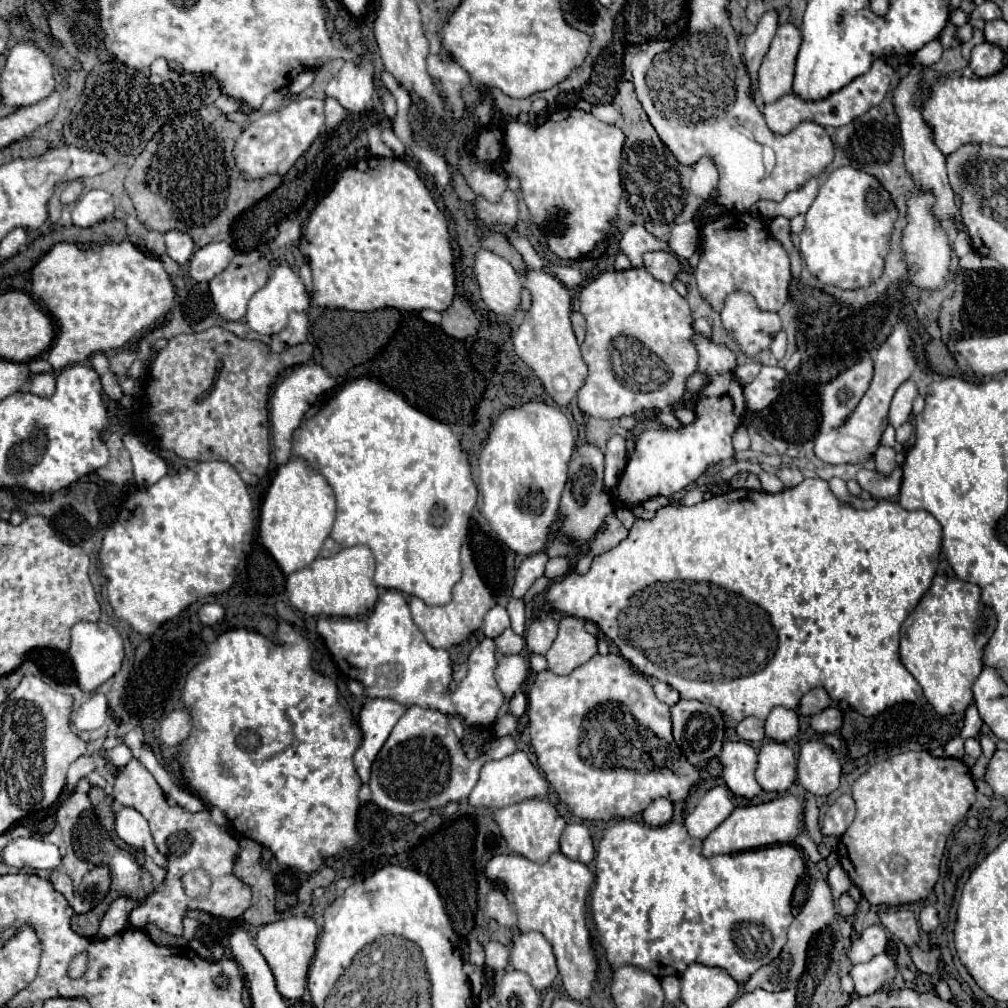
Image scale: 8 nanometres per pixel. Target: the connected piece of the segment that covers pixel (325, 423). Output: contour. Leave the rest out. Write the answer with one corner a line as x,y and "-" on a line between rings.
361,377
361,379
351,381
351,383
345,383
343,389
331,401
327,401
325,405
321,405
321,407
315,405
315,407
311,407
305,413
301,425
293,433
293,455
305,457
327,479
327,483
335,491
337,517
335,517
335,523
333,523
331,537
341,547
351,547
351,543
365,543
373,551
375,563
377,563
377,569
375,569
375,585
377,587
397,589
397,591
407,593
407,595
413,595
413,597
417,595
427,605
443,605
443,603
449,603
451,601
451,591
453,591
455,583
459,583
459,579
463,575
459,551
461,551
461,545
463,545
463,541
467,537
467,527
469,527
471,511
473,511
473,507
477,503
477,487
475,487
473,477
471,477
469,459
467,459
467,455
461,449
459,437
453,435
453,431
449,429
449,425
445,425
441,421
435,421
435,419
427,417
425,413
413,409
403,397
399,397
397,393
393,393
391,389
387,389
385,385
381,385
381,383
373,381
373,379

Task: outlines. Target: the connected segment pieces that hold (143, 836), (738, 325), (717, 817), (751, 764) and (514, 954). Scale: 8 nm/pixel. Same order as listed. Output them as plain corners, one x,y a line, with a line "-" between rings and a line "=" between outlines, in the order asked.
121,807
115,815
115,831
127,845
143,849
147,855
153,857
157,865
165,867
165,857
157,851
149,833
149,825
143,815
139,815
139,811
135,811
133,807
=
733,291
727,295
721,309
721,321
747,355
767,349
781,329
779,315
773,311
759,311
759,307
755,307
755,297
747,291
=
713,787
707,791
695,807
695,821
685,821
691,837
705,839
715,827
719,827
735,809
727,787
=
727,741
723,743
723,751
719,755
723,765
723,781
731,789
731,793
753,799
763,789
755,779
757,767
757,751
747,741
=
539,931
519,933
511,945
511,965
517,971
525,971
531,977
531,983
537,991
543,991
553,985
557,977
555,955
551,943

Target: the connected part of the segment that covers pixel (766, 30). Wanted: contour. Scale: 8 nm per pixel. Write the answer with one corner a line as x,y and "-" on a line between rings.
767,11
759,23
757,23
757,29
755,33
751,33
745,43
743,43
743,51
741,51
741,57
743,57
743,63
747,67
747,75
751,79
751,89
753,89
753,97
757,99
757,79
759,79
759,67
761,67
761,61
765,57
765,53
769,51
769,45
771,45
771,39
775,37
775,31
777,31
777,13
775,11

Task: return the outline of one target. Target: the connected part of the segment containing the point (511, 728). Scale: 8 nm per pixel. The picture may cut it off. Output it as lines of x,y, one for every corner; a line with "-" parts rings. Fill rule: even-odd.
505,715
505,717
495,725
495,735
497,735
497,737
511,735
511,733
515,733
515,727
517,727
517,719
511,717
511,715

